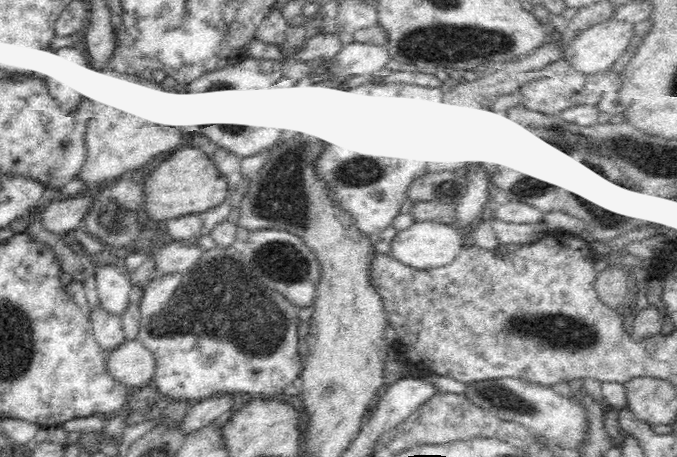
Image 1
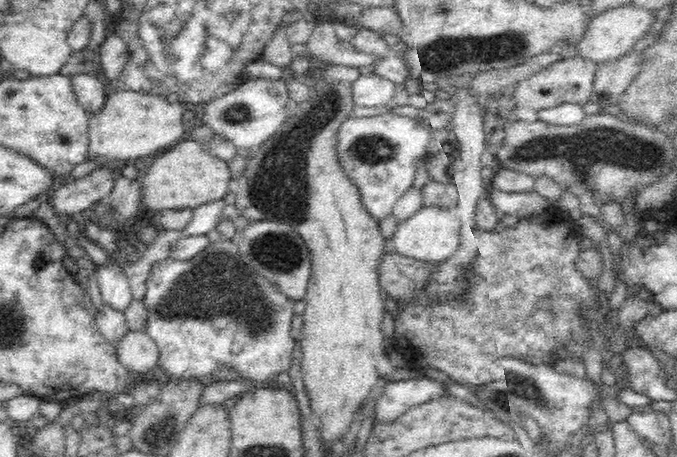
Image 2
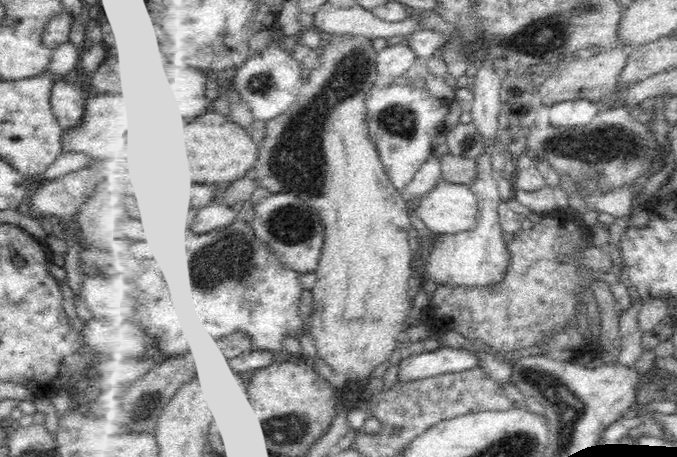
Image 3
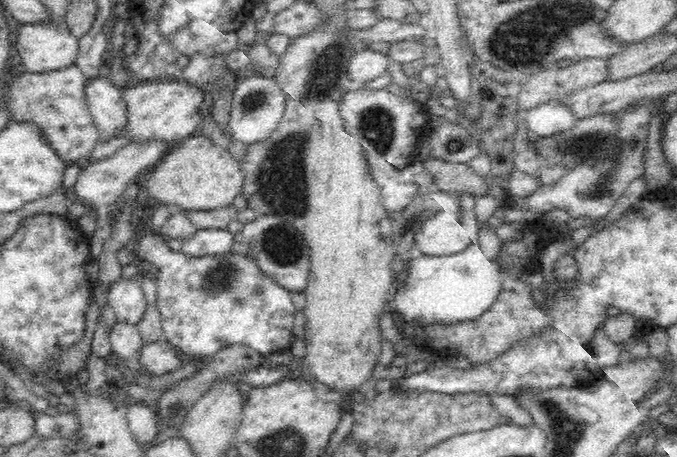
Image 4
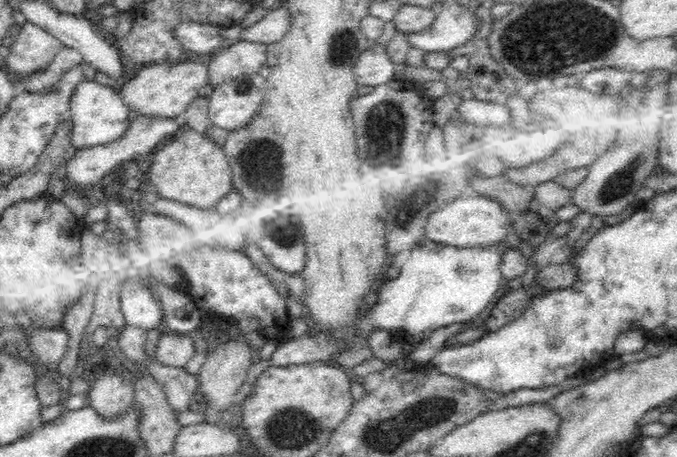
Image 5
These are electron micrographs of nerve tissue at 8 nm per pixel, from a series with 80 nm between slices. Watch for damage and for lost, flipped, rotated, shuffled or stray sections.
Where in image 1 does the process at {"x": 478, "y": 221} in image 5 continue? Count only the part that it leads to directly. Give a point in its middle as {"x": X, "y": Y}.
{"x": 427, "y": 246}

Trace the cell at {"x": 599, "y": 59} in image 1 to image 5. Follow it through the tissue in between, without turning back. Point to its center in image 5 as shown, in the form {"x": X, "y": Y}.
{"x": 650, "y": 12}

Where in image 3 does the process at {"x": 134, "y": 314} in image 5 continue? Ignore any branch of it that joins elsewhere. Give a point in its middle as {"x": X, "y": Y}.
{"x": 103, "y": 298}

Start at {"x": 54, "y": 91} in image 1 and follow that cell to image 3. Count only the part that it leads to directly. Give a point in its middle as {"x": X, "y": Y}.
{"x": 68, "y": 101}

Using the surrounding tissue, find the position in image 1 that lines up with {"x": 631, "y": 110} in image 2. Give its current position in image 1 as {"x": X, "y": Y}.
{"x": 647, "y": 115}

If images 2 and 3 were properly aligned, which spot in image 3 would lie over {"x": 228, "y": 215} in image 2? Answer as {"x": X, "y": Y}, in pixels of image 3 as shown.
{"x": 247, "y": 188}

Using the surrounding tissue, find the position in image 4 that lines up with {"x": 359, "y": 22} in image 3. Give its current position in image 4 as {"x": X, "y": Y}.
{"x": 328, "y": 30}

